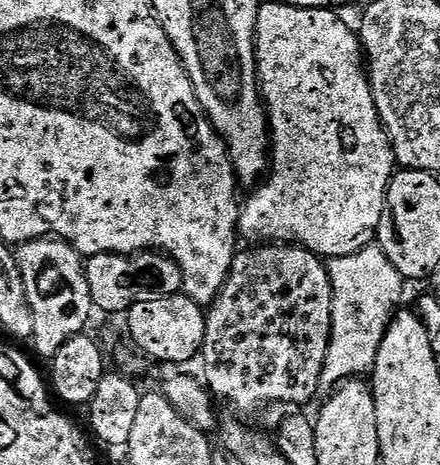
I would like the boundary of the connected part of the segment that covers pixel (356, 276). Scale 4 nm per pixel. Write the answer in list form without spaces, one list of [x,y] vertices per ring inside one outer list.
[[[371,243],[366,246],[366,248],[360,250],[358,253],[354,253],[350,257],[336,257],[329,262],[328,268],[330,270],[330,286],[334,292],[334,302],[332,303],[332,323],[330,324],[330,346],[326,352],[326,362],[322,368],[322,379],[321,384],[323,386],[330,385],[329,387],[337,387],[342,384],[343,381],[347,379],[354,379],[359,376],[358,373],[362,369],[362,364],[367,364],[368,353],[366,357],[366,329],[378,329],[377,331],[385,330],[386,326],[390,324],[390,319],[392,314],[395,312],[396,306],[394,304],[398,301],[398,296],[402,293],[402,285],[404,285],[404,279],[396,271],[396,267],[392,267],[390,260],[383,255],[381,249],[378,248],[377,244]]]

